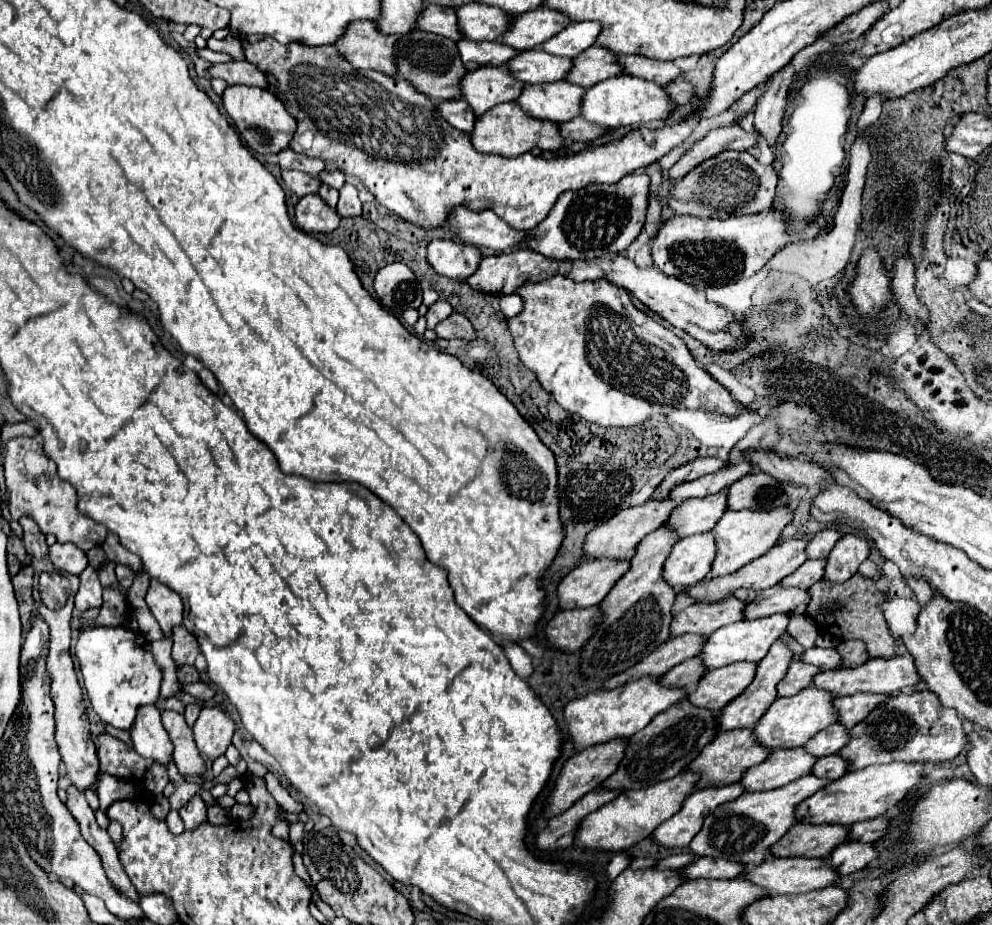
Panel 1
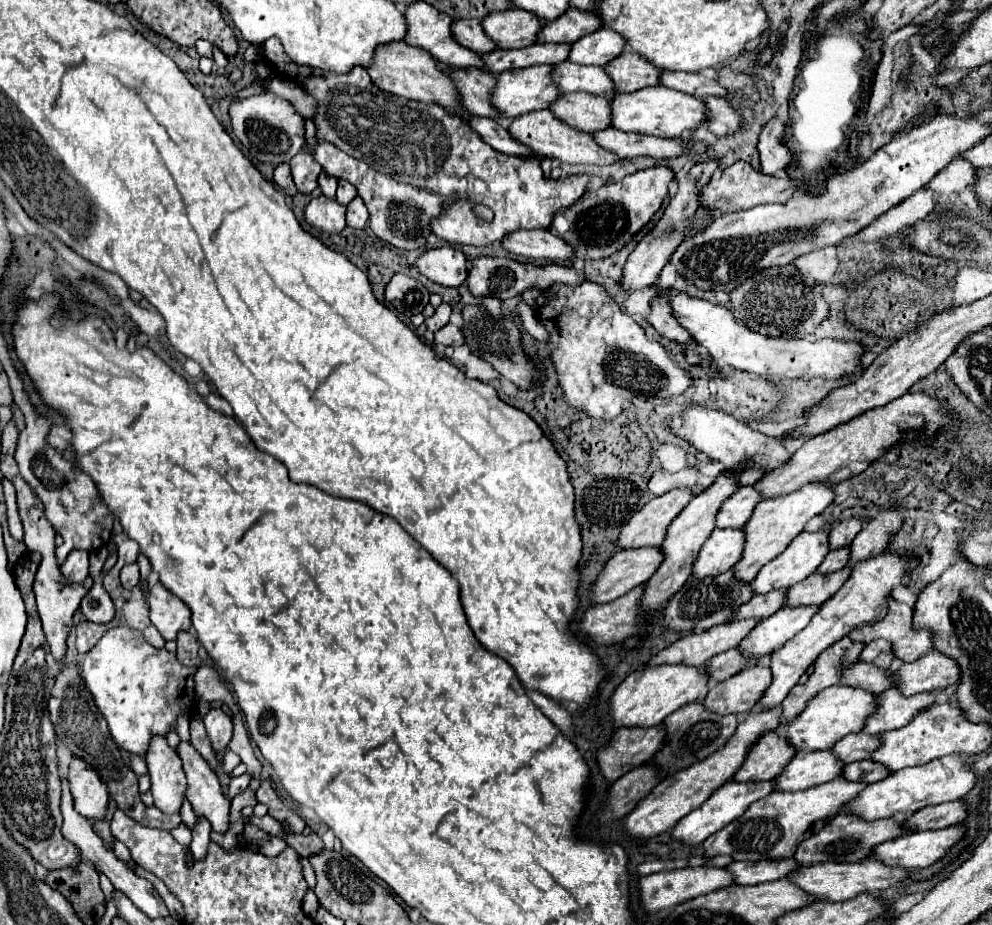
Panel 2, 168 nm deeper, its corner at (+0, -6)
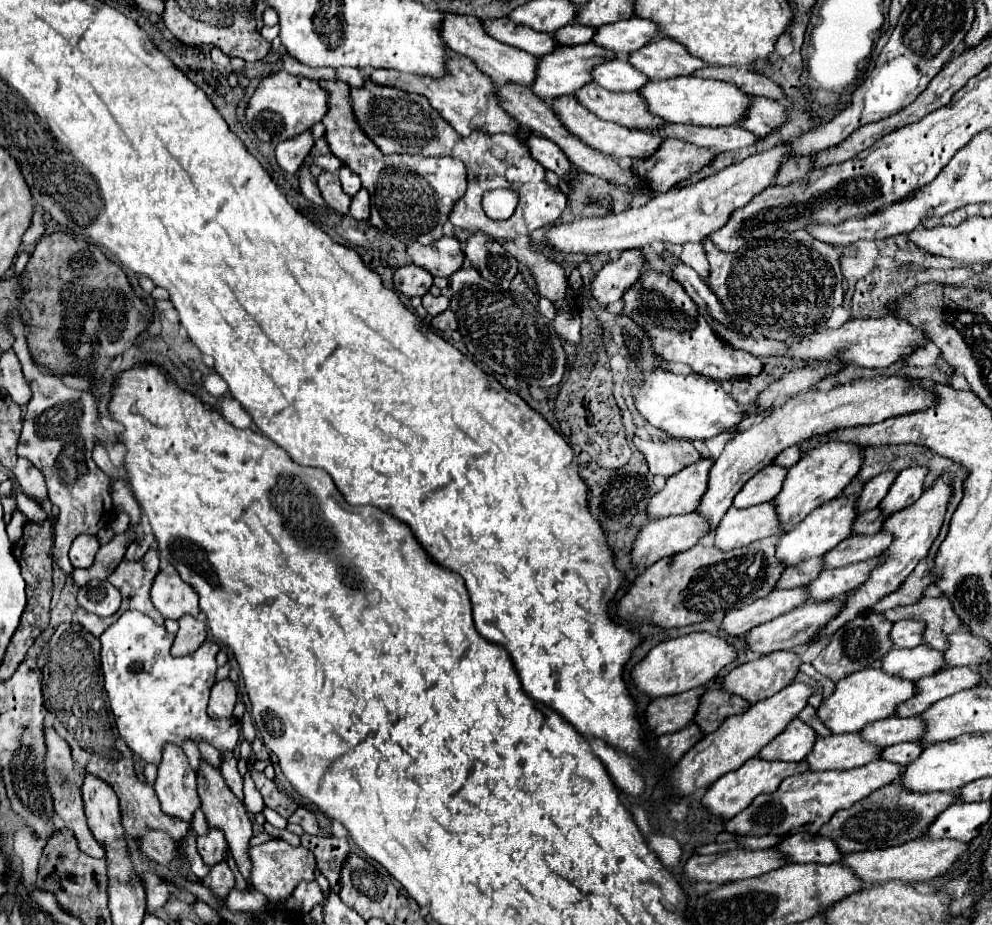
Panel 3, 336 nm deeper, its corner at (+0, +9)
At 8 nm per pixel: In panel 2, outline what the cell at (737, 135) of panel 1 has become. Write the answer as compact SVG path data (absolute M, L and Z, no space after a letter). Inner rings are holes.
M704 160L694 164L682 178L678 178L678 192L670 198L664 216L660 218L660 222L654 226L654 230L650 232L650 236L644 236L642 242L638 242L636 250L628 256L628 262L624 266L624 276L622 276L622 286L628 290L638 290L644 286L654 286L656 278L660 274L660 270L666 266L666 262L670 260L670 254L676 250L676 246L684 240L682 232L686 232L686 228L690 228L690 220L694 216L694 212L698 210L698 192L700 188L710 180L712 172L720 166L720 160Z

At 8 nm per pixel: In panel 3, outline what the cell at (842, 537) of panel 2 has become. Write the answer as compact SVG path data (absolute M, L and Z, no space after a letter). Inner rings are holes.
M880 473L878 477L870 479L860 493L858 513L864 513L866 509L874 509L876 505L880 505L880 501L886 497L886 493L896 477L898 477L898 473Z

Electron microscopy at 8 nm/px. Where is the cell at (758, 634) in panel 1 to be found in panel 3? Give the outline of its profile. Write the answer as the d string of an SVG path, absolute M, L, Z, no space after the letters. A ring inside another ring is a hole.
M884 557L876 559L866 559L854 565L846 565L842 569L824 569L816 581L808 585L808 593L812 601L826 601L826 599L836 599L842 597L844 593L856 589L856 585L862 585L874 567L882 565Z

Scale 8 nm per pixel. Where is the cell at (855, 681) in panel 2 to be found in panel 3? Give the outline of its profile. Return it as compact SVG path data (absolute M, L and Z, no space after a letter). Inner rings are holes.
M918 645L914 649L894 647L886 657L882 657L882 669L890 675L918 681L946 669L946 661L942 661L940 651L928 649L928 645Z

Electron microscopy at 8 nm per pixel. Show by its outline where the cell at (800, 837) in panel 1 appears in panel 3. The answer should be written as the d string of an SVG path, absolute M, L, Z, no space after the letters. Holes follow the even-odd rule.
M890 783L870 797L854 803L850 809L834 813L834 817L820 829L820 835L830 837L838 843L840 851L858 853L858 851L874 851L884 847L902 845L904 841L914 841L926 835L930 821L942 813L950 803L958 801L958 791L940 791L940 793L914 793L904 789L902 783Z

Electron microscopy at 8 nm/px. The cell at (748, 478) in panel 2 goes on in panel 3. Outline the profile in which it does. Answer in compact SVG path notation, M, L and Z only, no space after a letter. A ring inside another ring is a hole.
M794 445L794 447L788 447L786 451L782 451L774 463L782 465L782 467L792 467L800 461L800 457L802 457L802 449L800 449L800 445Z

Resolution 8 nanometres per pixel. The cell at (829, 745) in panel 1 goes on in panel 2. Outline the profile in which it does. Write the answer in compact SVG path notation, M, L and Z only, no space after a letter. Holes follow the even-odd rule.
M848 734L844 736L838 744L834 744L834 748L830 748L830 752L834 752L834 756L838 756L838 760L842 762L860 762L870 758L870 754L878 748L878 738L876 736L868 736L868 734Z

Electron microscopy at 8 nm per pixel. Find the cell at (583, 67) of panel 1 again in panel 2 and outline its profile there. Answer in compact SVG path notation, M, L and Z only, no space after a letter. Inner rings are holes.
M622 52L622 56L616 56L606 64L604 72L614 82L616 92L634 92L644 86L656 86L660 68L634 52Z

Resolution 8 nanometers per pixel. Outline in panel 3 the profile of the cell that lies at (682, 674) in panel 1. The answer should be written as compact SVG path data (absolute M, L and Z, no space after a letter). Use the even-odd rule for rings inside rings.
M830 599L830 601L814 601L814 603L804 603L790 613L784 613L768 623L762 623L750 631L748 637L748 649L756 653L772 653L772 651L782 651L782 649L794 649L798 645L806 645L814 641L820 633L820 629L834 617L844 607L844 599Z

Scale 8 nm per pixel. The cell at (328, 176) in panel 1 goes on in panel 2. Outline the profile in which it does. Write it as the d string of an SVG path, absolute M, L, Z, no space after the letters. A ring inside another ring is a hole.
M340 180L338 182L338 192L336 192L336 200L340 202L340 204L348 204L352 198L356 196L356 188L350 184L350 182L346 182L346 180Z

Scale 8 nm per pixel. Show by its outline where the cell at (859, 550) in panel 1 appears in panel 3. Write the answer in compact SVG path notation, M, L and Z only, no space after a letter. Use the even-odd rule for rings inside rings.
M920 465L904 469L898 475L898 479L894 481L894 485L890 487L890 491L884 497L884 501L880 503L880 507L886 513L894 513L894 511L900 511L900 509L908 507L910 503L914 503L924 491L926 475L928 475L928 469L920 467Z

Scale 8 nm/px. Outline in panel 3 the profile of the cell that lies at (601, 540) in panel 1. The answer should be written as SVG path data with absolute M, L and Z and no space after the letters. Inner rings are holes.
M712 457L700 459L698 463L692 463L682 471L674 473L672 477L668 477L666 487L652 497L648 505L648 515L652 519L660 519L696 511L706 493L712 463Z

